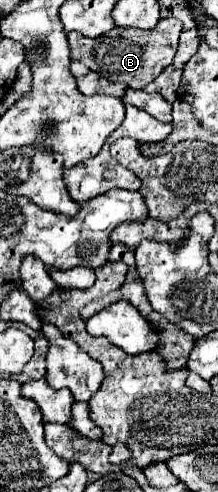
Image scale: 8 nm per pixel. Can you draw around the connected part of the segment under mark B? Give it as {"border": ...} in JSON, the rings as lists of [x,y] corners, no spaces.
{"border":[[[176,17],[160,19],[156,29],[152,31],[138,31],[128,27],[114,27],[112,31],[104,33],[104,37],[88,39],[76,31],[68,33],[70,45],[70,59],[88,65],[88,69],[96,71],[98,75],[106,77],[114,83],[128,83],[132,89],[144,89],[150,81],[154,81],[174,59],[178,49],[179,37],[183,24]]]}

